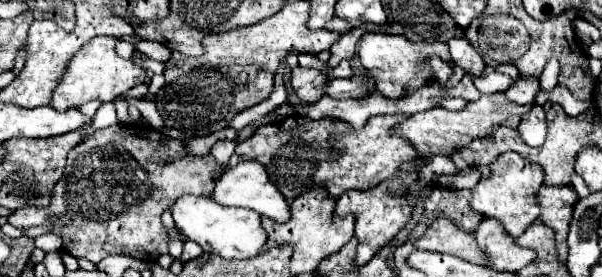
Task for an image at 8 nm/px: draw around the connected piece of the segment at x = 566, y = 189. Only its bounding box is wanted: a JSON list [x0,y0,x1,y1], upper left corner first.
[539,186,579,260]

